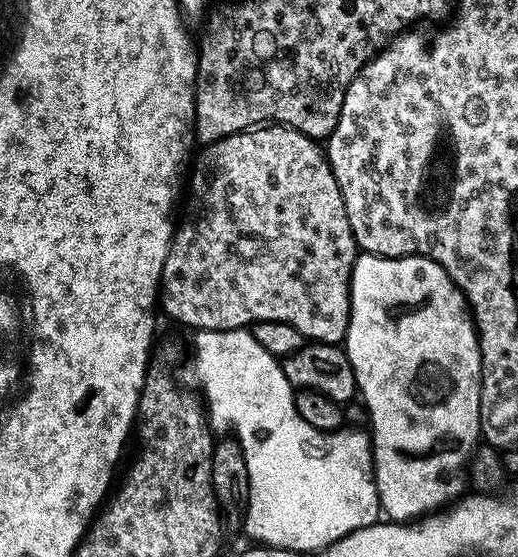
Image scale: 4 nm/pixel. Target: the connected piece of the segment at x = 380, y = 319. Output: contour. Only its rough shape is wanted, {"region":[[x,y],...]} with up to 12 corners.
{"region":[[358,253],[343,349],[386,519],[466,493],[481,345],[430,258]]}

